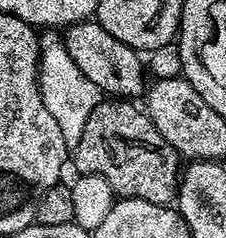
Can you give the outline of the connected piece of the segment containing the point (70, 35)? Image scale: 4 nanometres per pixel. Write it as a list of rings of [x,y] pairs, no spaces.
[[[97,19],[81,20],[79,24],[69,25],[65,29],[64,39],[68,54],[72,54],[72,62],[76,62],[76,66],[80,66],[80,74],[84,74],[84,78],[88,78],[88,82],[96,82],[98,89],[107,97],[138,98],[143,95],[148,84],[148,80],[142,77],[143,57],[133,48],[124,46],[124,42],[116,42],[116,38],[112,38],[112,34],[108,34],[108,30],[104,30],[104,26],[100,26]]]

